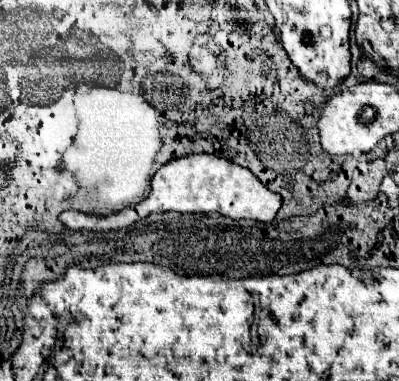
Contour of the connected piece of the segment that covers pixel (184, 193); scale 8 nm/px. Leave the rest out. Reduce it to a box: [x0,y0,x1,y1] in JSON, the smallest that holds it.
[58,155,280,231]

